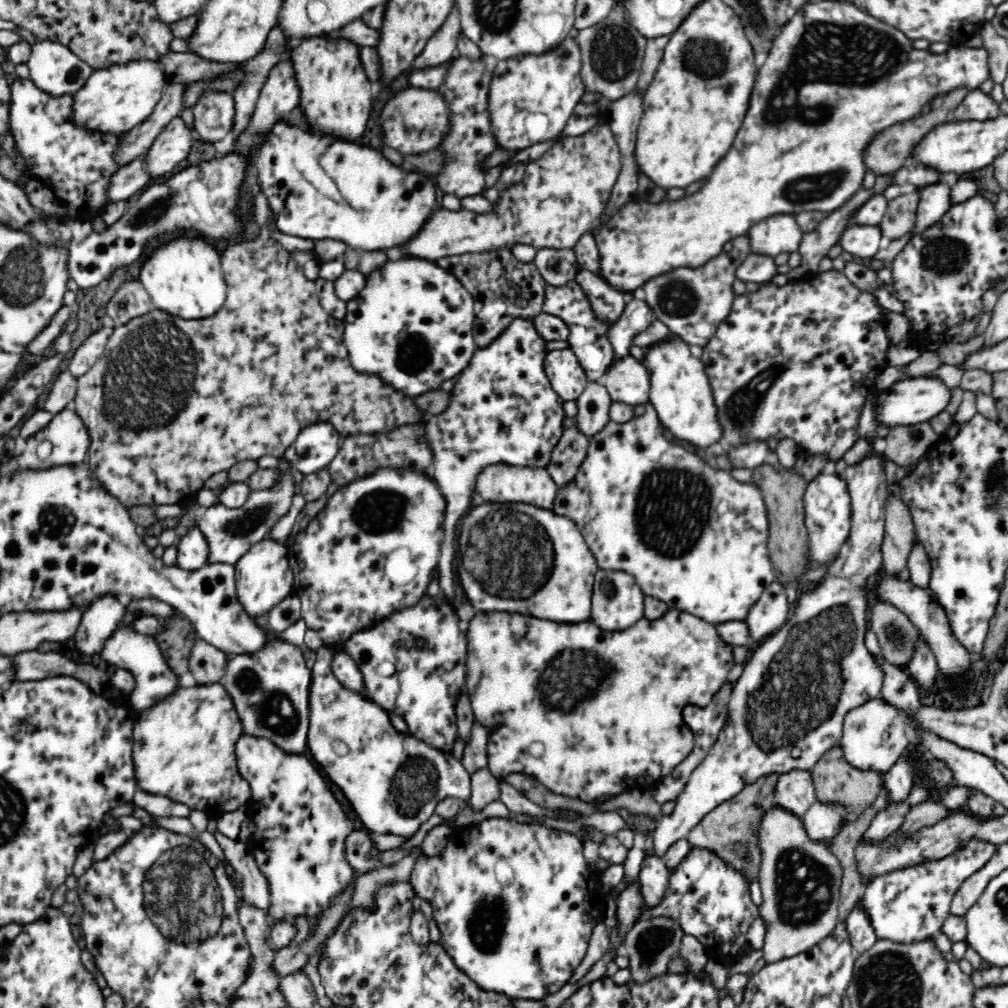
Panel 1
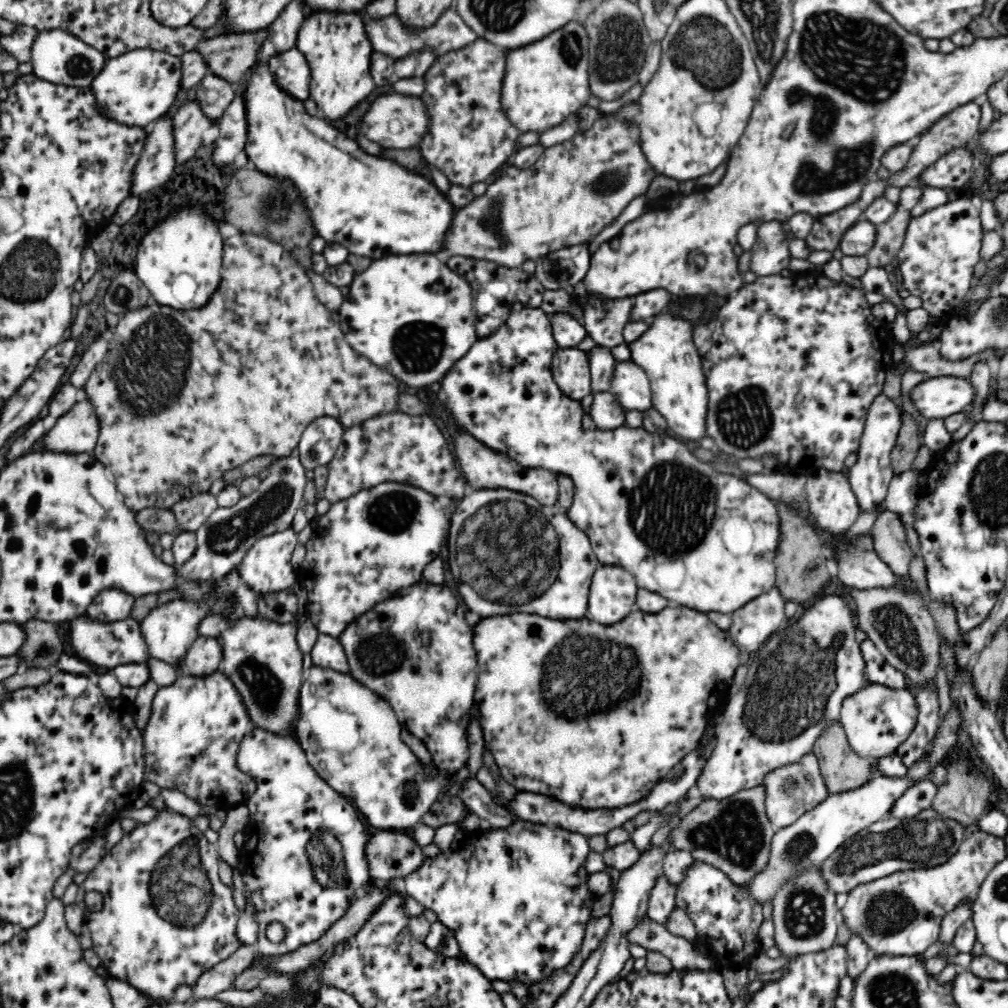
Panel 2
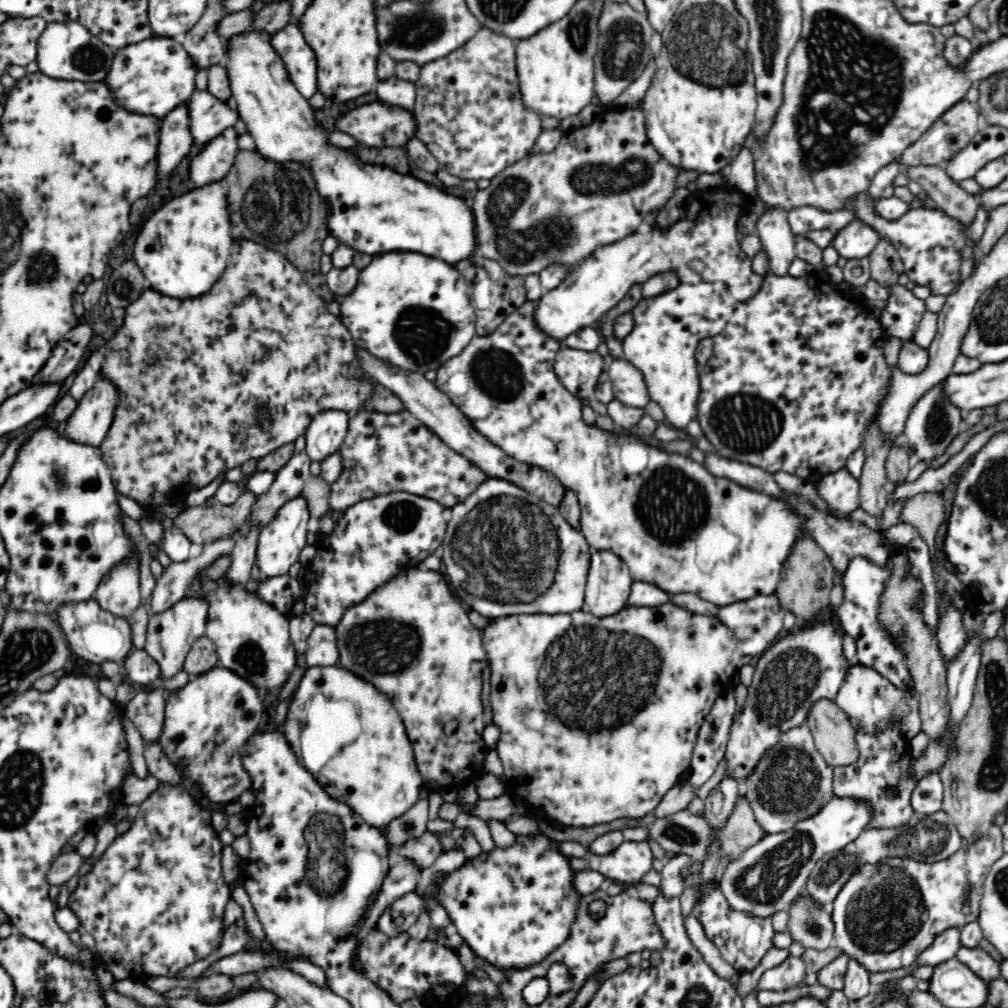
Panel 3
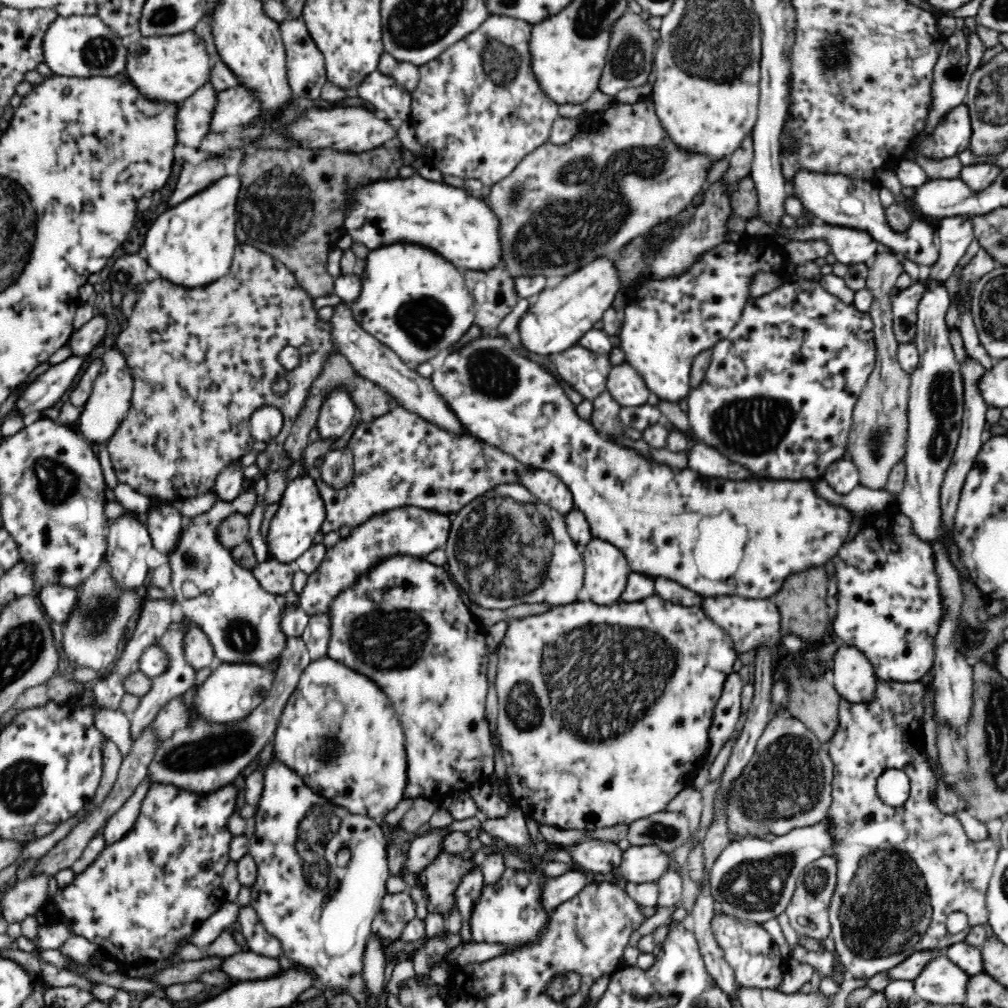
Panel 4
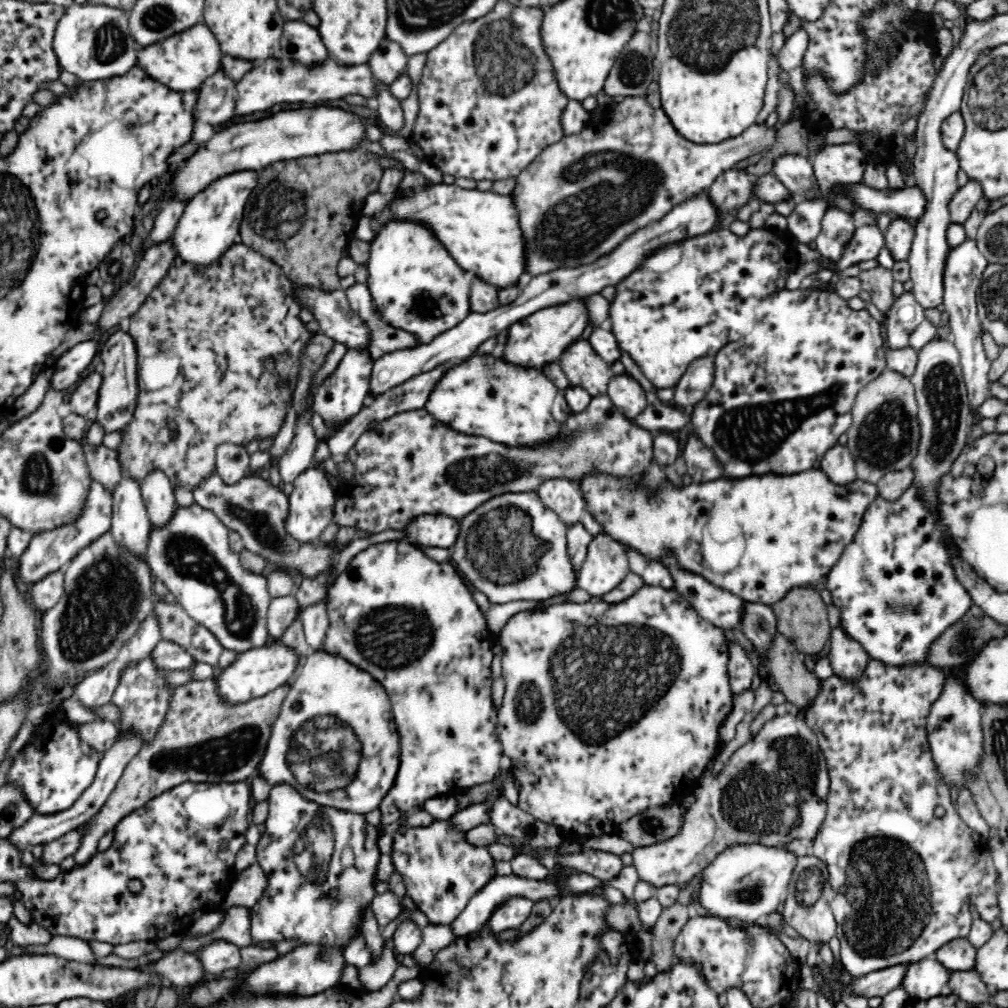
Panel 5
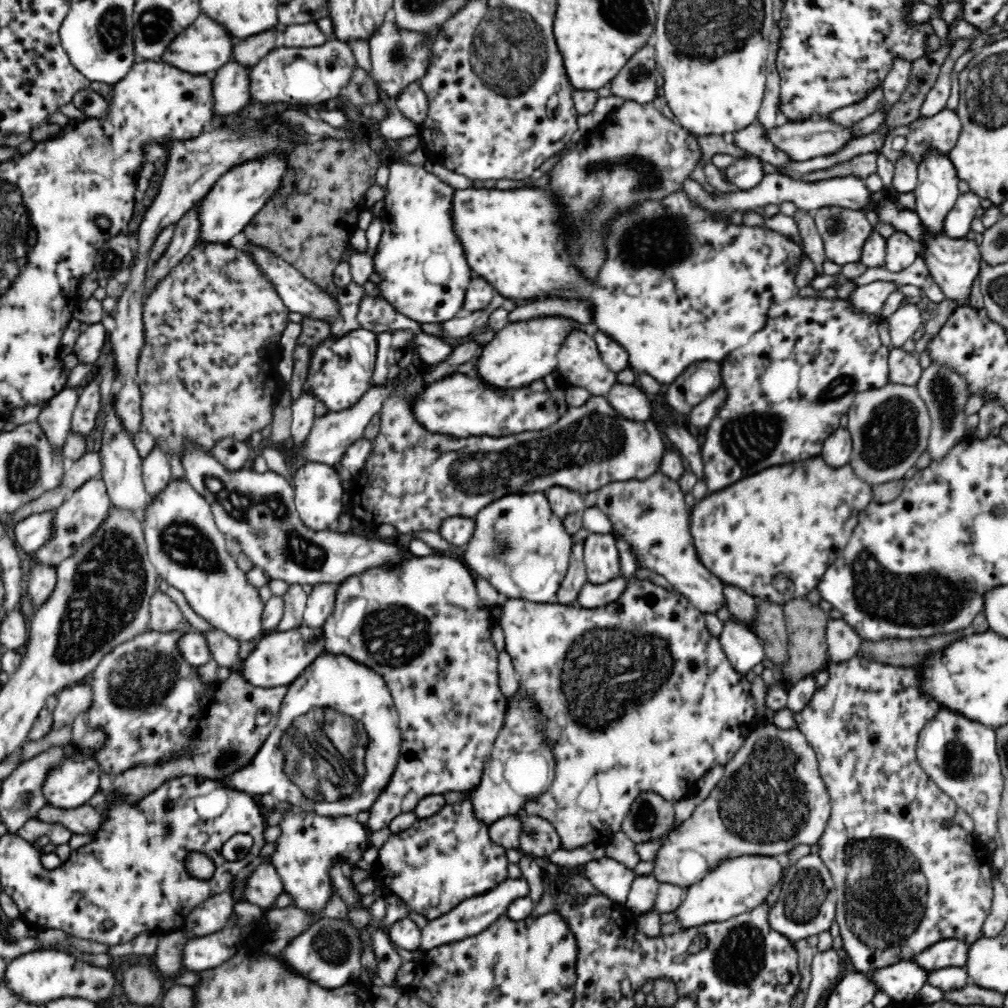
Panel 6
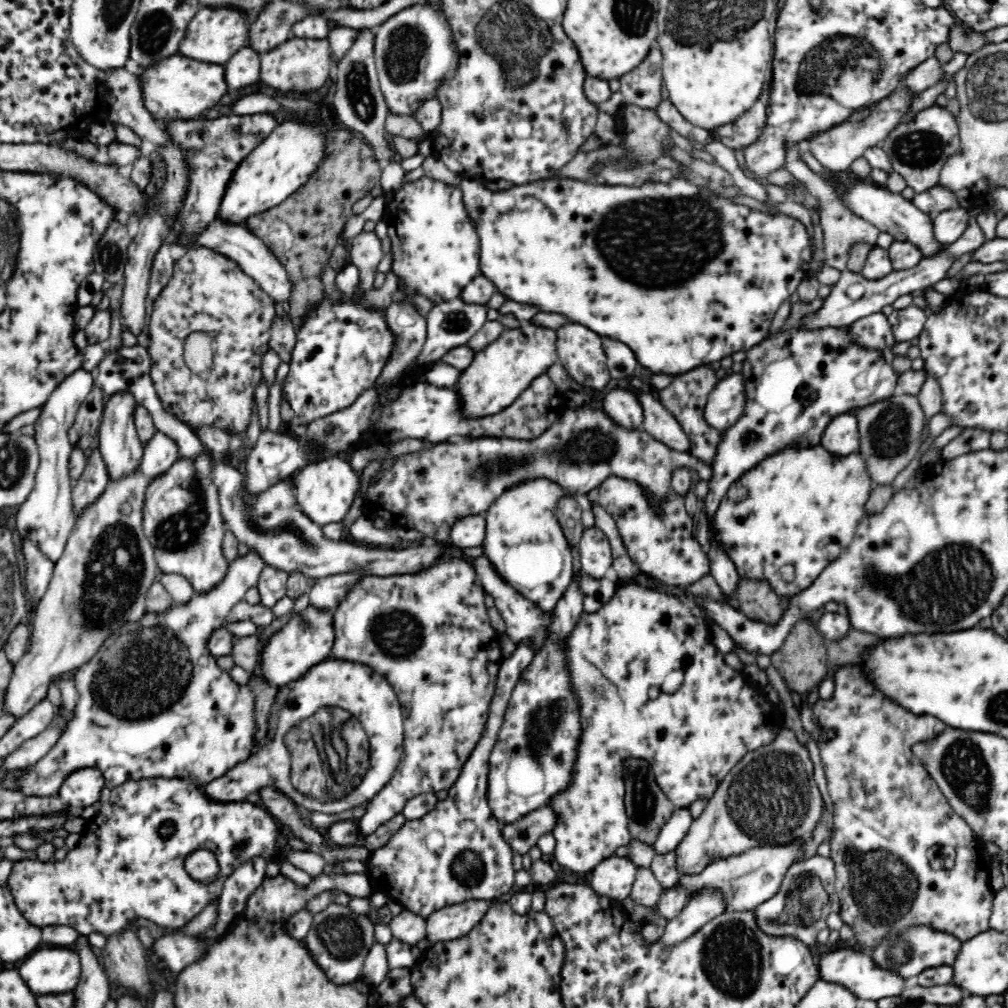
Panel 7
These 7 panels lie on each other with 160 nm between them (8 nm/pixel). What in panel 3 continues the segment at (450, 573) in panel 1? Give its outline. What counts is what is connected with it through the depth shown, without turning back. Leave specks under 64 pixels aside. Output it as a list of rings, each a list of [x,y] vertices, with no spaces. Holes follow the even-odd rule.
[[[527,300],[522,303],[512,314],[505,317],[501,329],[496,329],[486,336],[476,335],[468,346],[458,356],[449,358],[438,370],[435,385],[438,390],[448,395],[454,405],[463,412],[470,424],[477,432],[485,437],[491,444],[498,446],[506,455],[518,462],[536,466],[550,472],[565,489],[573,490],[578,497],[580,505],[579,530],[585,536],[588,545],[597,552],[610,550],[618,555],[628,565],[629,573],[636,582],[645,582],[656,585],[671,596],[683,594],[696,594],[702,600],[725,607],[729,604],[745,601],[758,595],[775,594],[777,584],[780,582],[782,562],[789,558],[789,553],[797,542],[798,536],[807,532],[802,529],[800,517],[790,511],[790,507],[782,499],[774,499],[767,494],[752,492],[748,488],[738,486],[732,480],[712,476],[705,465],[699,464],[688,455],[670,453],[666,450],[651,446],[642,441],[636,434],[623,434],[588,425],[582,417],[582,409],[586,407],[584,399],[575,397],[558,380],[553,369],[557,352],[563,347],[563,342],[555,340],[542,332],[535,322],[535,310],[538,300]]]

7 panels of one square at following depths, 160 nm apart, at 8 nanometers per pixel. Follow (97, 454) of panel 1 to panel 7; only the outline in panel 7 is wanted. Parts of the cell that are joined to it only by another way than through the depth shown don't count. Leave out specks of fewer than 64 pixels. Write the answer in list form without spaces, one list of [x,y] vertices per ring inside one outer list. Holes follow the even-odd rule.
[[[205,246],[188,249],[175,262],[172,278],[154,296],[145,330],[150,337],[150,344],[146,346],[150,355],[150,379],[158,399],[162,401],[163,410],[194,430],[214,426],[230,435],[244,435],[253,418],[255,390],[263,379],[262,357],[271,348],[270,329],[276,316],[275,304],[276,301],[231,258]],[[192,333],[210,333],[216,341],[208,378],[192,372],[186,364],[184,343]]]

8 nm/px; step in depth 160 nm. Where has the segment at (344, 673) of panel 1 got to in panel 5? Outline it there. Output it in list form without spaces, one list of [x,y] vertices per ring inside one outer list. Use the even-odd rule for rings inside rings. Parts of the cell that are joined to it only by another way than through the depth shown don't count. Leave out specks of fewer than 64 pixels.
[[[318,601],[300,612],[304,636],[312,652],[322,650],[329,627],[325,601]]]

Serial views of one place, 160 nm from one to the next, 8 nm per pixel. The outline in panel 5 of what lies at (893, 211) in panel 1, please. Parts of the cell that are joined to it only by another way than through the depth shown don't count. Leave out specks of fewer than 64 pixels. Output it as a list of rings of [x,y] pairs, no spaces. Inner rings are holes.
[[[878,265],[861,271],[857,277],[861,280],[864,291],[870,293],[870,302],[886,316],[896,300],[892,291],[892,284],[894,284],[892,269]],[[887,366],[878,378],[858,391],[846,448],[854,459],[859,481],[877,485],[886,474],[910,466],[921,438],[917,412],[918,403],[908,376]]]

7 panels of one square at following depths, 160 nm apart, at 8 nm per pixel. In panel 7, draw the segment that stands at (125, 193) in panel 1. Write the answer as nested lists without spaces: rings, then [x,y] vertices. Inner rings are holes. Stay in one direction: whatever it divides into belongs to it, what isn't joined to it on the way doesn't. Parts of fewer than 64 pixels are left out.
[[[250,46],[242,47],[224,64],[226,93],[248,88],[259,81],[260,58]]]

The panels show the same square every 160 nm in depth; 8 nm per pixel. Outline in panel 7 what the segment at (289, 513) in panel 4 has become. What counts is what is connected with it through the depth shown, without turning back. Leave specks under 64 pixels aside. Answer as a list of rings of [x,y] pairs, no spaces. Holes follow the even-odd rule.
[[[339,456],[302,468],[292,475],[291,481],[295,488],[299,508],[307,517],[310,517],[310,520],[321,527],[342,520],[356,496],[356,490],[360,488],[359,477],[353,472],[349,463]]]

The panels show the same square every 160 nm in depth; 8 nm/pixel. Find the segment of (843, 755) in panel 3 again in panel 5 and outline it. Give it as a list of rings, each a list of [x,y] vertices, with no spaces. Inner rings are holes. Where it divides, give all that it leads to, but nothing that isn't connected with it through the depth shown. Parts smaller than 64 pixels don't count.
[[[777,633],[767,652],[765,663],[784,695],[785,702],[795,711],[804,714],[822,692],[822,681],[804,663],[804,654],[784,635]]]

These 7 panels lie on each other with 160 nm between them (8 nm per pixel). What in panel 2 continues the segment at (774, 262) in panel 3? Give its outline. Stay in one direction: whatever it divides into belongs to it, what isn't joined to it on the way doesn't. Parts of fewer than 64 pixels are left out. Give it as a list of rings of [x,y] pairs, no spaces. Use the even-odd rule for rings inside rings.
[[[764,221],[757,232],[756,244],[749,250],[749,270],[756,277],[779,274],[788,268],[790,255],[788,254],[789,242],[784,239],[782,225],[777,221]]]

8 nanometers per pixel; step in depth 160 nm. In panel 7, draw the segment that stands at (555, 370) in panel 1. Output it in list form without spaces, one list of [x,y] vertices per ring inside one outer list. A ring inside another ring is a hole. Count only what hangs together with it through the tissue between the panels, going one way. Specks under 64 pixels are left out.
[[[570,322],[557,330],[556,348],[559,362],[564,367],[564,371],[572,378],[575,387],[588,387],[592,390],[604,390],[608,382],[613,378],[609,373],[602,348],[601,335],[593,330],[588,330],[587,326]]]

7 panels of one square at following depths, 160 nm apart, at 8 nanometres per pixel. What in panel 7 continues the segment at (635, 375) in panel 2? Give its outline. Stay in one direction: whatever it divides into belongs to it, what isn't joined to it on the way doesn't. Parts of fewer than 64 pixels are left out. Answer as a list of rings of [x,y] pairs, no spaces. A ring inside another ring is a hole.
[[[615,387],[602,398],[601,402],[604,412],[614,423],[630,430],[643,427],[644,409],[634,389]]]

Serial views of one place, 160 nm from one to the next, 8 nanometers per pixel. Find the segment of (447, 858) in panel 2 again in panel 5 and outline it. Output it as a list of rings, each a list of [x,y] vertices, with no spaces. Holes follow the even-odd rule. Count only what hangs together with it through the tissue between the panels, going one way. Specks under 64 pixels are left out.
[[[525,897],[508,898],[492,912],[484,929],[497,934],[507,930],[518,930],[529,918],[535,903]]]

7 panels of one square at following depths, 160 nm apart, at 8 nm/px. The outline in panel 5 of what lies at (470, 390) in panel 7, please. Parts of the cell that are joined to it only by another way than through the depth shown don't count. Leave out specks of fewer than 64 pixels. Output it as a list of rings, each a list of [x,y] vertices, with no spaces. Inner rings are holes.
[[[576,296],[568,302],[562,302],[562,304],[554,304],[554,306],[548,306],[548,308],[542,308],[534,314],[523,318],[518,323],[514,323],[509,326],[508,342],[505,346],[500,346],[500,351],[505,356],[505,360],[513,362],[518,366],[525,366],[525,368],[541,369],[545,364],[550,362],[558,362],[559,356],[568,348],[574,341],[582,338],[584,330],[589,324],[589,310],[587,304],[587,298],[589,296]]]

